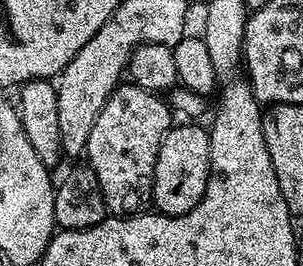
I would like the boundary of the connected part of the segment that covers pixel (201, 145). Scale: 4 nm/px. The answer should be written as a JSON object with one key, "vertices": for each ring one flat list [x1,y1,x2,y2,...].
{"vertices":[[192,121,173,125,160,142,152,178,152,203,162,215,185,215,202,201,210,177,210,141,207,130]]}

